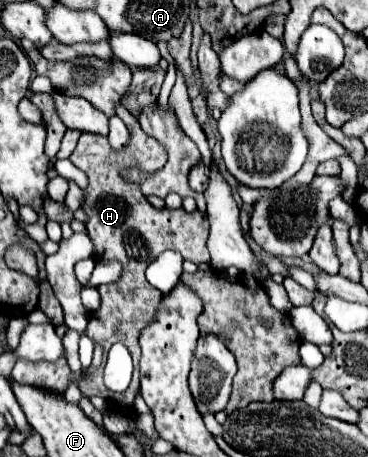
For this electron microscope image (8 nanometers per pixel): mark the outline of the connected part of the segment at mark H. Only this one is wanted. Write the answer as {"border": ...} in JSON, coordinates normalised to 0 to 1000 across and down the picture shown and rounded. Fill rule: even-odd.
{"border":[[[332,228],[315,232],[313,247],[318,254],[334,254],[334,267],[356,287],[356,313],[345,317],[345,326],[307,330],[296,322],[291,300],[223,291],[215,300],[215,322],[198,330],[188,348],[204,357],[204,365],[231,376],[242,394],[242,414],[231,414],[226,457],[242,470],[236,505],[258,536],[258,562],[269,571],[318,567],[334,575],[340,589],[329,615],[264,628],[274,646],[274,672],[258,685],[247,685],[231,733],[253,751],[269,751],[280,759],[280,786],[291,781],[291,768],[307,751],[334,751],[361,777],[367,812],[361,812],[361,834],[340,860],[307,860],[280,842],[280,803],[264,803],[253,821],[220,816],[215,851],[226,864],[269,864],[307,895],[351,904],[378,860],[378,829],[372,829],[372,794],[383,781],[378,733],[405,707],[416,707],[421,685],[443,654],[438,637],[421,632],[394,611],[394,589],[448,545],[470,545],[492,554],[503,567],[519,567],[524,575],[568,575],[568,549],[557,540],[568,519],[568,479],[546,462],[508,466],[503,457],[421,457],[378,418],[372,400],[329,396],[329,370],[372,365],[389,379],[421,379],[448,361],[454,344],[448,344],[448,326],[438,326],[438,317],[427,317],[427,309],[416,309],[416,300],[405,300],[383,282],[378,265]]]}

